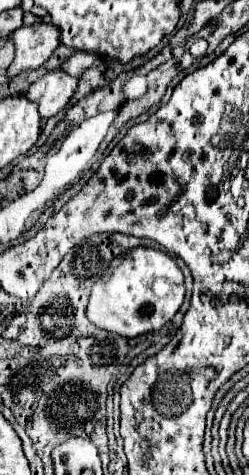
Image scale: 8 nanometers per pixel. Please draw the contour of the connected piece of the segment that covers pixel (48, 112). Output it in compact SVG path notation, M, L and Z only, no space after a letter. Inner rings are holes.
M58 69L46 73L36 83L32 83L26 97L38 105L42 121L48 121L50 117L58 115L66 107L76 87L78 87L78 79Z

